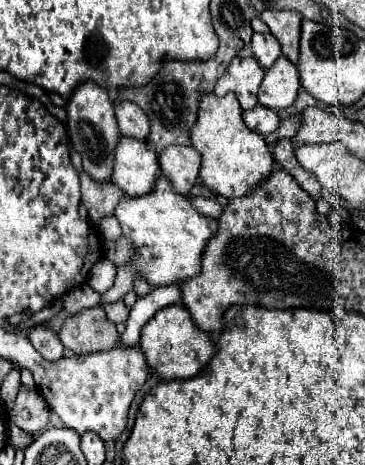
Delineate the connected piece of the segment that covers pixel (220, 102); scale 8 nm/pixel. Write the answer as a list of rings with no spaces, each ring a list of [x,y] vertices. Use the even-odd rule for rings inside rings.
[[[232,92],[222,98],[214,94],[200,98],[196,124],[190,128],[190,144],[202,156],[200,178],[204,186],[214,194],[222,194],[226,198],[244,196],[252,184],[264,182],[274,168],[274,158],[264,138],[246,128],[242,122],[242,108]]]

